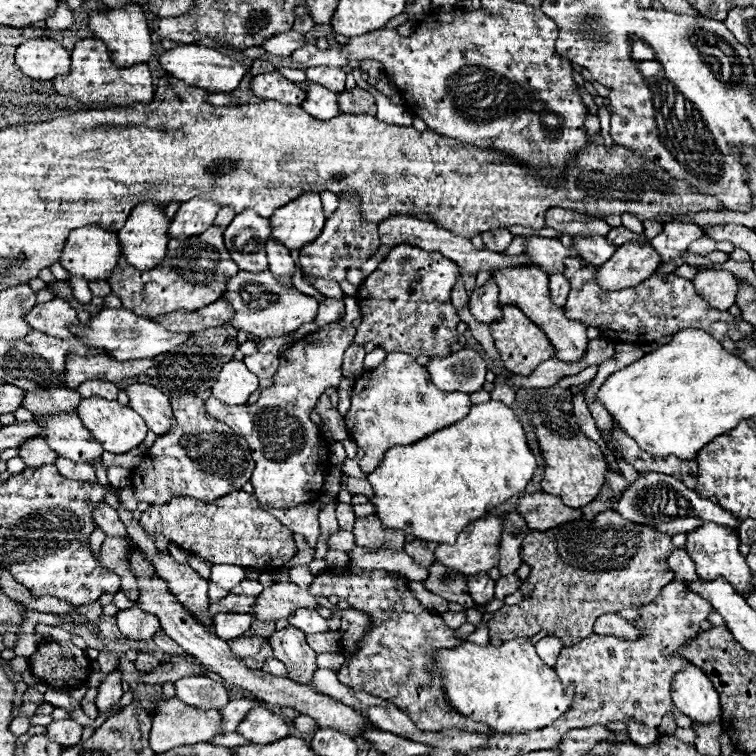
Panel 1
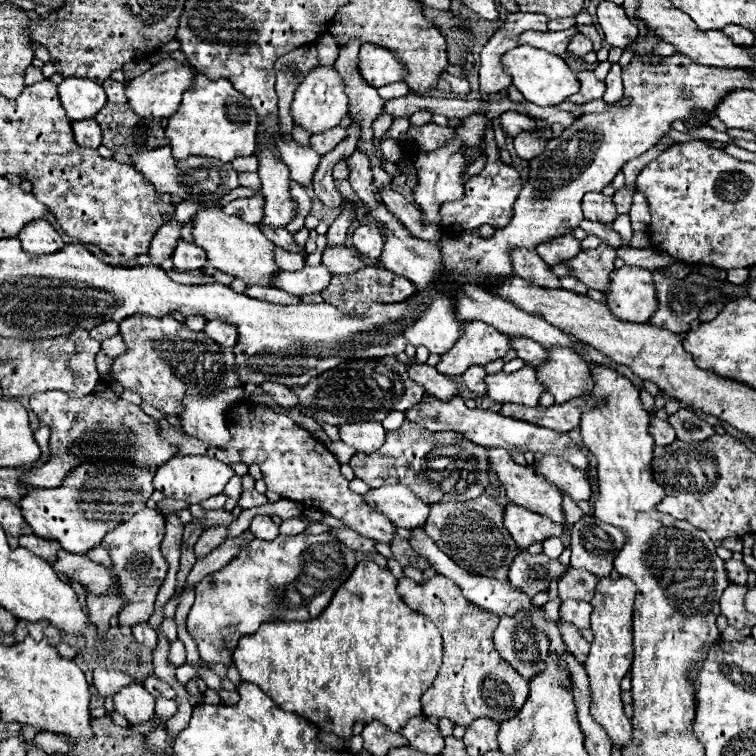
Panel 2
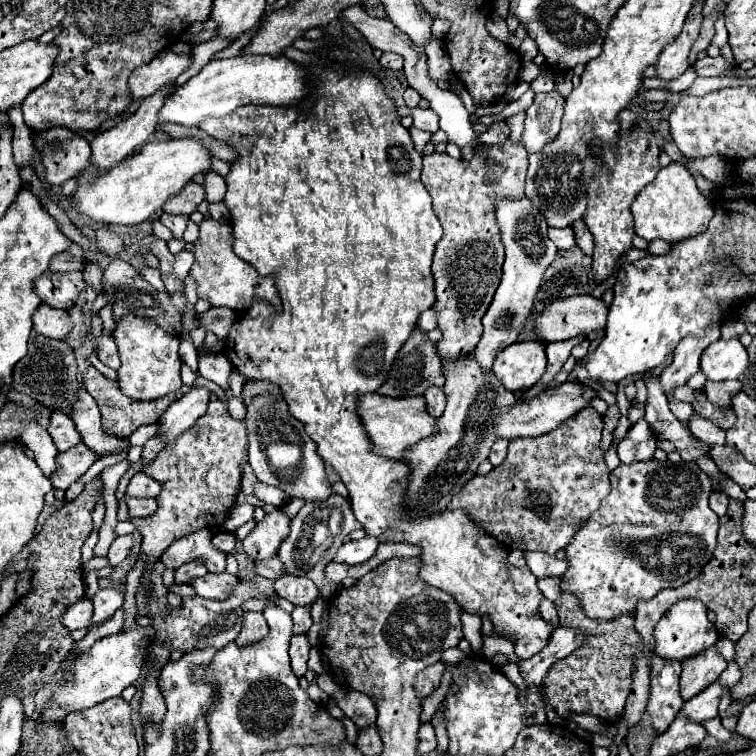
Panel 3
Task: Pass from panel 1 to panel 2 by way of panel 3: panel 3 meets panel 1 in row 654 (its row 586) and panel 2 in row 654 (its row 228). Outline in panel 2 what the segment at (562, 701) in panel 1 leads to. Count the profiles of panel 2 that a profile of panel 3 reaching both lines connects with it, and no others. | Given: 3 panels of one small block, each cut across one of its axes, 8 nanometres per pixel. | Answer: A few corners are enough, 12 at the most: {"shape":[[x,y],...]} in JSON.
{"shape":[[362,560],[318,618],[232,662],[282,710],[400,732],[442,664],[428,616]]}

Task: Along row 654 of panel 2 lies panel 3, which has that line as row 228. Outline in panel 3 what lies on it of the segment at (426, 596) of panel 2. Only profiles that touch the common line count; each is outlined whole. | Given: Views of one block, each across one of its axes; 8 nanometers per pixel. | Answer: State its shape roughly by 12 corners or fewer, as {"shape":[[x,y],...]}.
{"shape":[[522,142],[424,156],[444,228],[442,358],[470,354],[502,278],[496,202],[524,198]]}

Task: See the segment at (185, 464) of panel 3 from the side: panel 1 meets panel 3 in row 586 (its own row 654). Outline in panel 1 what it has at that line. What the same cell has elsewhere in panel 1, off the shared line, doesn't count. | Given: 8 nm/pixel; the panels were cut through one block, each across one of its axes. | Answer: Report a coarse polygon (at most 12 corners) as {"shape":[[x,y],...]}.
{"shape":[[138,654],[134,666],[150,672],[160,664],[152,654]]}

